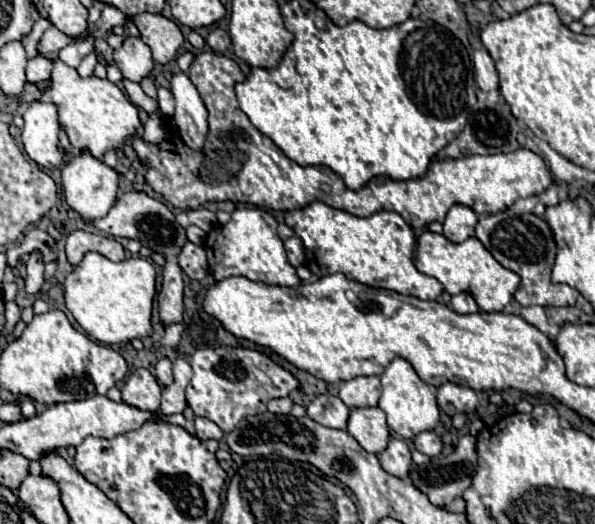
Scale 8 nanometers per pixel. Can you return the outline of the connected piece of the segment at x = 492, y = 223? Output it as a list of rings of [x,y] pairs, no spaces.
[[[511,210],[483,214],[479,216],[479,222],[475,226],[475,236],[483,242],[483,246],[501,266],[519,274],[521,282],[513,296],[521,306],[575,306],[575,300],[579,296],[577,290],[563,284],[551,284],[551,266],[557,246],[553,242],[553,232],[543,218],[537,218],[535,214],[515,214]]]

